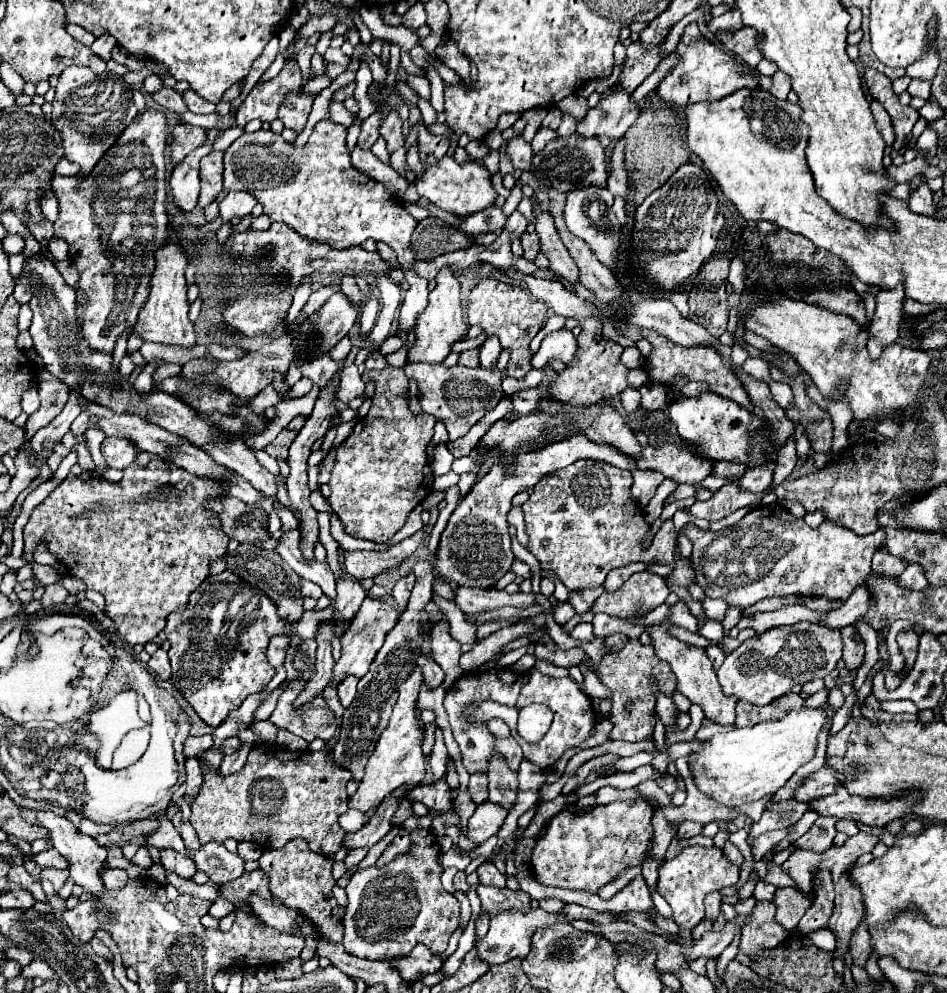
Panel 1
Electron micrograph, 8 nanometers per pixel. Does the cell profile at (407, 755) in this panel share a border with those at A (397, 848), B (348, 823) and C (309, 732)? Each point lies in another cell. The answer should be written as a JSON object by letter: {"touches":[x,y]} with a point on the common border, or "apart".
{"A":"apart","B":{"touches":[358,809]},"C":"apart"}

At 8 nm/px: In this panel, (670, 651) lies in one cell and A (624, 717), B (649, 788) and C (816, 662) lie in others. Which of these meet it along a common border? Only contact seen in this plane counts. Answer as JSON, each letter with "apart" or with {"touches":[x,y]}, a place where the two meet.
{"A":{"touches":[667,663]},"B":"apart","C":{"touches":[721,688]}}

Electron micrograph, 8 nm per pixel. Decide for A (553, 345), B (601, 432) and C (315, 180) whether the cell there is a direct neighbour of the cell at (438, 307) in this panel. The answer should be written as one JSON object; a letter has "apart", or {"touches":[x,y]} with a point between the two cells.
{"A":"apart","B":"apart","C":{"touches":[422,311]}}

